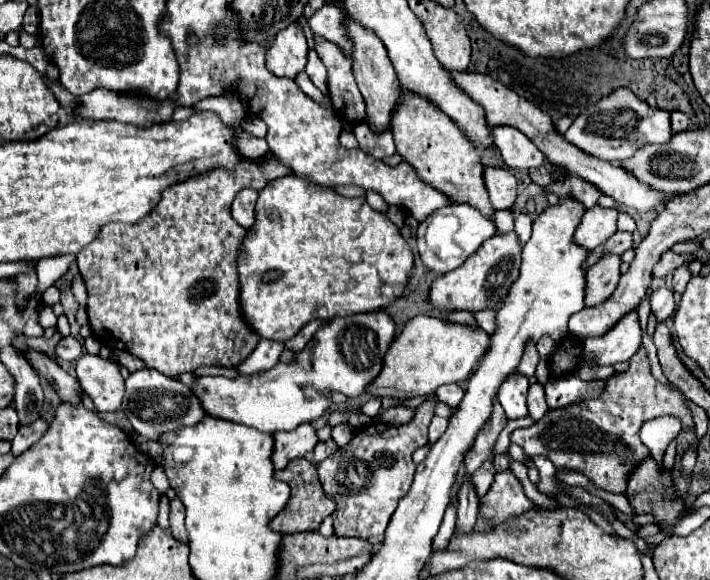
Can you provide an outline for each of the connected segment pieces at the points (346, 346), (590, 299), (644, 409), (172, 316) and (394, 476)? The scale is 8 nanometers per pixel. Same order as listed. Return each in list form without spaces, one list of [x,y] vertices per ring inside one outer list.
[[[374,311],[374,313],[362,313],[362,315],[350,315],[346,319],[332,319],[326,327],[318,329],[314,343],[308,351],[300,351],[296,355],[296,361],[290,365],[278,363],[266,373],[252,375],[252,377],[236,377],[236,379],[226,379],[226,377],[198,377],[192,385],[194,395],[198,397],[202,409],[206,415],[242,423],[246,427],[254,427],[262,433],[276,433],[276,431],[292,431],[300,423],[308,423],[312,419],[319,418],[332,404],[331,391],[340,391],[346,397],[362,397],[366,393],[366,387],[380,375],[384,367],[384,357],[388,353],[388,347],[394,339],[394,321],[390,319],[388,313],[384,311]]]
[[[604,253],[586,273],[586,305],[604,303],[616,289],[622,259],[616,253]]]
[[[640,347],[630,359],[630,369],[616,373],[604,381],[604,391],[598,397],[572,403],[568,407],[550,409],[540,421],[530,427],[516,429],[512,443],[518,443],[528,457],[542,455],[554,463],[556,469],[578,471],[592,481],[594,487],[608,493],[628,497],[628,479],[632,471],[652,457],[648,447],[640,441],[640,427],[662,415],[676,415],[684,427],[690,427],[692,415],[684,405],[684,395],[670,391],[650,375],[646,349]]]
[[[266,155],[264,157],[264,163],[258,167],[256,161],[250,161],[250,163],[240,163],[236,167],[234,173],[228,173],[228,171],[208,171],[208,175],[198,175],[194,179],[188,179],[184,183],[178,183],[174,187],[168,187],[164,193],[162,193],[162,199],[160,203],[156,205],[156,209],[152,209],[144,219],[132,223],[132,225],[126,225],[126,223],[108,223],[106,227],[102,227],[102,231],[96,235],[96,239],[92,243],[88,243],[78,255],[76,255],[76,263],[78,263],[78,269],[86,281],[86,287],[88,287],[88,325],[94,333],[94,337],[110,347],[110,349],[122,349],[122,351],[128,351],[132,353],[134,357],[142,359],[146,363],[146,367],[152,367],[168,377],[178,377],[186,371],[194,371],[198,369],[200,365],[222,365],[222,367],[234,367],[242,361],[246,361],[246,357],[256,349],[258,345],[258,337],[246,329],[246,323],[242,321],[240,317],[240,305],[238,305],[238,289],[240,289],[240,283],[238,283],[238,271],[236,271],[236,257],[238,257],[238,249],[240,249],[240,243],[246,235],[246,229],[240,227],[232,215],[230,215],[230,205],[232,205],[232,199],[236,197],[238,191],[246,189],[246,187],[252,187],[256,191],[260,191],[262,187],[266,187],[268,181],[276,179],[276,177],[284,177],[288,175],[290,169],[288,167],[282,167],[282,163],[278,163],[278,159],[274,159],[274,155]]]
[[[424,401],[416,407],[412,421],[402,427],[388,427],[374,421],[360,429],[346,447],[316,465],[326,495],[336,503],[336,511],[332,513],[336,535],[360,539],[384,535],[394,509],[412,485],[416,471],[412,453],[428,443],[428,425],[434,417],[434,409],[436,401]]]

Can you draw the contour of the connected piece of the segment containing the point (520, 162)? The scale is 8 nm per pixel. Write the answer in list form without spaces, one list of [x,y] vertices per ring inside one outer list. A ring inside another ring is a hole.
[[[508,125],[494,127],[492,137],[494,145],[500,149],[500,155],[508,167],[530,171],[542,167],[546,161],[542,151],[522,131],[514,127]]]

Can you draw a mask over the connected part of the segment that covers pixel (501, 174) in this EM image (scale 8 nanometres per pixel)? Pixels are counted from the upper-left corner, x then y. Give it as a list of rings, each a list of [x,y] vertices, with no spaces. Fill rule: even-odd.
[[[484,167],[484,185],[494,209],[510,209],[516,199],[516,179],[508,169]]]

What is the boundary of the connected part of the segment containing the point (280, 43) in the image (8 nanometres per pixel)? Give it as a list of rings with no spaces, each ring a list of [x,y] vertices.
[[[298,23],[278,31],[274,43],[266,53],[266,67],[278,77],[294,79],[306,67],[306,37]]]

